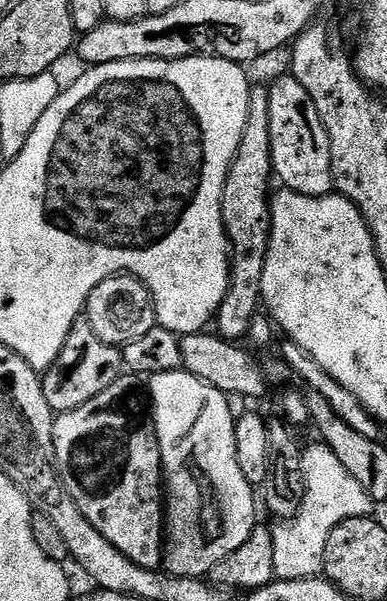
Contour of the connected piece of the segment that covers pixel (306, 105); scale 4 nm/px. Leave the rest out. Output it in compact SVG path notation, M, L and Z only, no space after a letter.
M279 78L269 86L269 140L271 141L271 168L276 179L284 187L298 194L320 198L332 193L335 181L331 175L329 136L321 116L317 116L317 104L309 100L309 92L301 88L297 79Z

